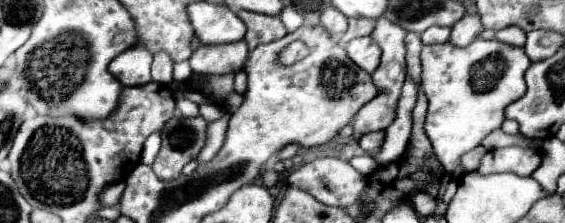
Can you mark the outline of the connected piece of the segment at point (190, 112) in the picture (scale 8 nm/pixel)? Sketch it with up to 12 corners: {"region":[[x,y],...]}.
{"region":[[176,92],[176,108],[184,118],[200,116],[198,104]]}

